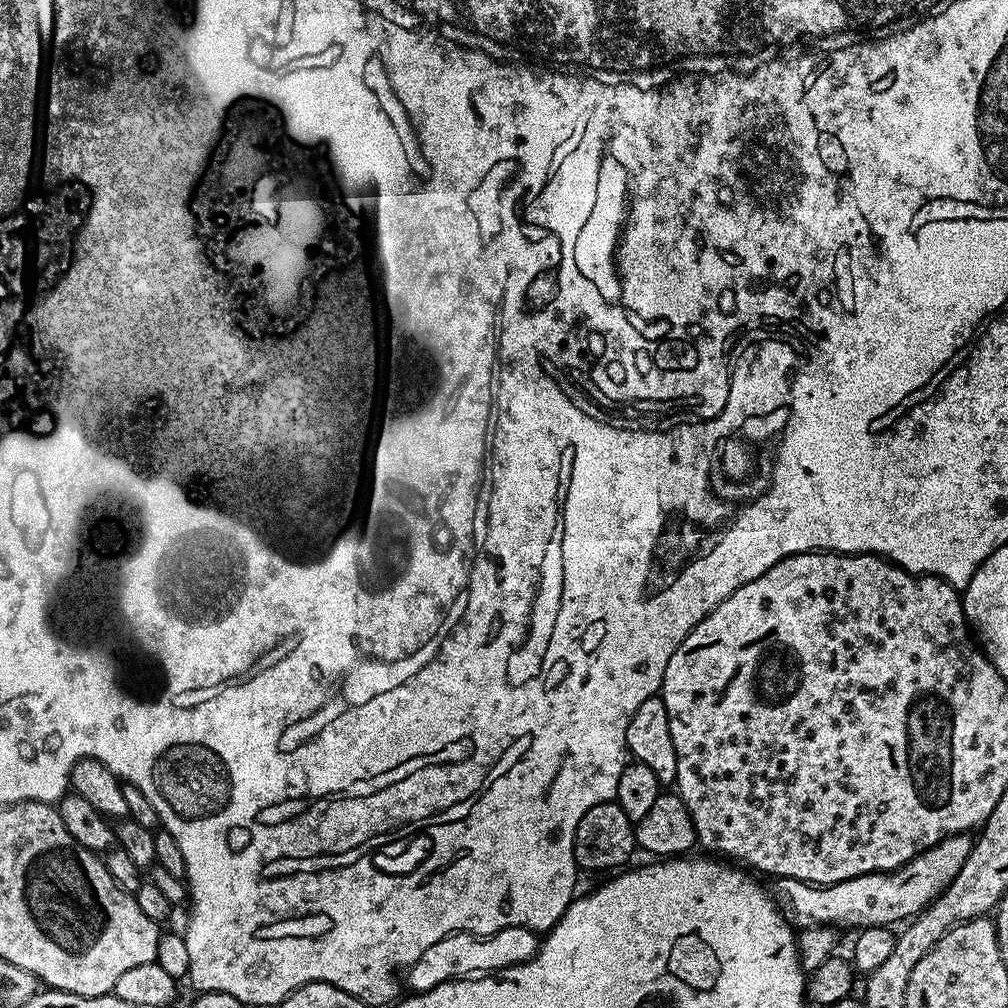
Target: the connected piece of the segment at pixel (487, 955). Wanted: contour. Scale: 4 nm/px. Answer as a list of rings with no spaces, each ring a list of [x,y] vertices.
[[[503,928],[489,936],[475,936],[472,932],[453,932],[434,942],[430,950],[420,953],[418,962],[406,969],[406,984],[413,993],[429,992],[448,980],[463,980],[477,974],[496,974],[502,968],[524,964],[540,950],[541,937],[530,928]]]

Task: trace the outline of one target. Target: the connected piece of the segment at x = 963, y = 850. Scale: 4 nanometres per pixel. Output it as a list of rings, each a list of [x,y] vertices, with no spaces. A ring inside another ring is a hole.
[[[968,834],[947,836],[946,839],[938,841],[934,847],[919,852],[910,862],[906,862],[900,868],[895,868],[892,872],[871,872],[862,874],[858,878],[846,878],[846,882],[807,884],[798,878],[781,876],[775,881],[774,892],[786,905],[786,912],[791,923],[800,928],[810,928],[813,924],[831,924],[841,929],[842,927],[856,928],[855,930],[887,928],[895,925],[895,920],[908,922],[919,916],[947,888],[949,882],[958,874],[958,870],[962,870],[962,862],[966,862],[973,843],[973,837]]]

